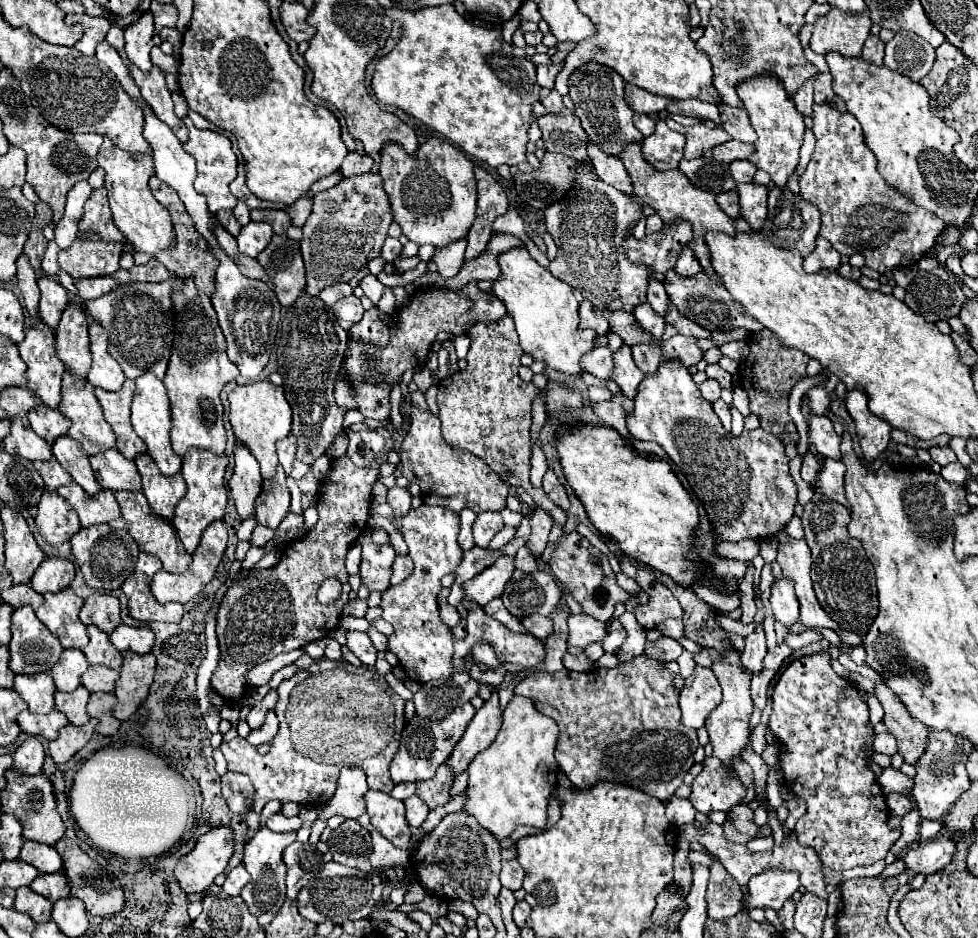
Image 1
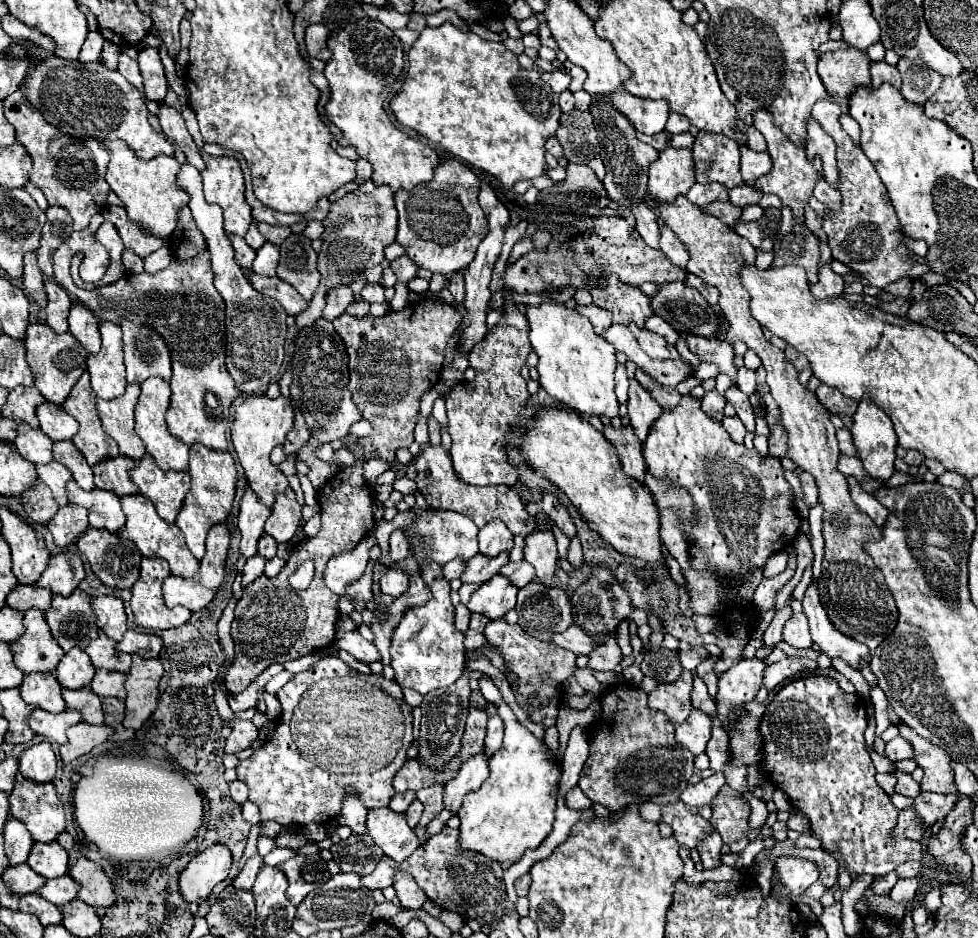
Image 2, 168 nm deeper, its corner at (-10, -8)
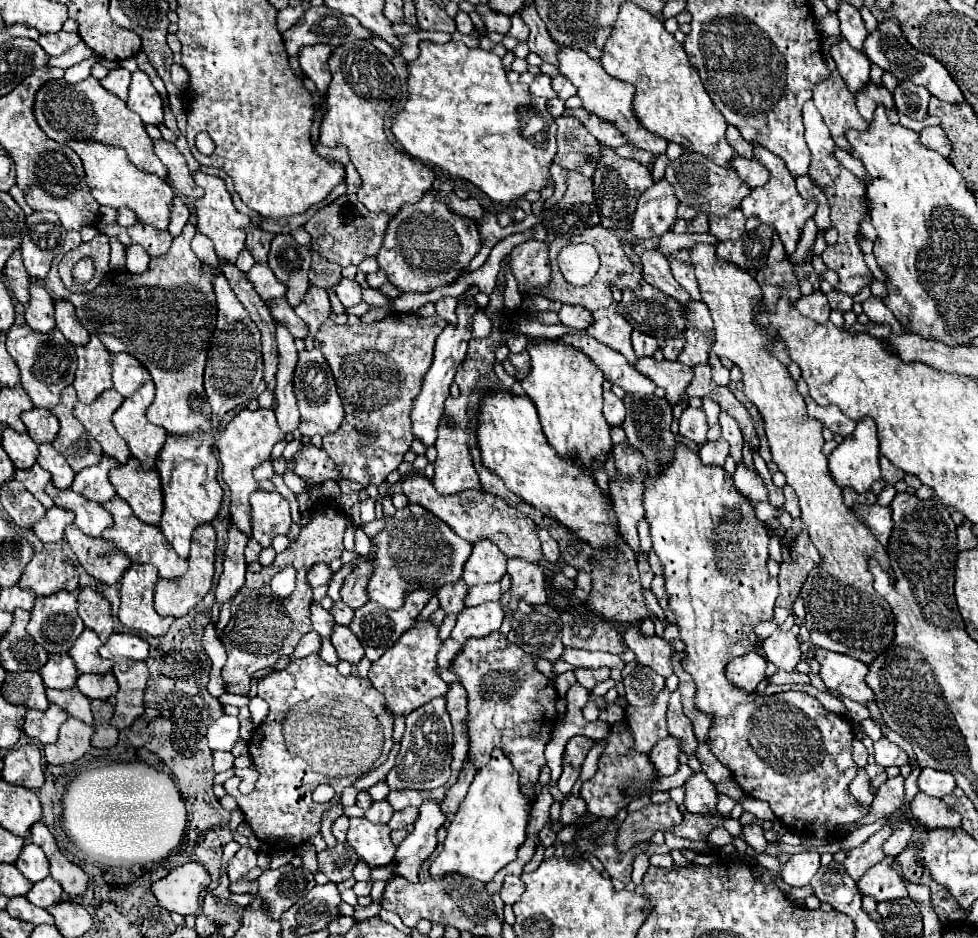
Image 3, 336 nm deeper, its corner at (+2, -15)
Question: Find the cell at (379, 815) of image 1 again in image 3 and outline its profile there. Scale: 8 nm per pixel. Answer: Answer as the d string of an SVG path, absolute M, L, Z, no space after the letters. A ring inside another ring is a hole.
M351 818L347 844L371 866L385 866L393 860L397 846L391 842L391 828L387 824L373 824L365 818Z

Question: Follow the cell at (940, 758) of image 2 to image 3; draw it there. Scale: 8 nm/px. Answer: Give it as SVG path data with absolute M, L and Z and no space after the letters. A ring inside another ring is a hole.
M919 792L911 802L913 818L919 820L929 830L935 828L959 828L961 816L957 810L947 808L947 804L939 798L925 796L925 792Z

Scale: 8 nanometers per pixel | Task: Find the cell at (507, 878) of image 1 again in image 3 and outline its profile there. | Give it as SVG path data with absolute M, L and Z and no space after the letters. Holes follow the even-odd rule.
M505 876L505 882L503 882L499 894L501 894L501 900L505 904L515 904L521 898L521 894L523 894L521 878L519 876Z

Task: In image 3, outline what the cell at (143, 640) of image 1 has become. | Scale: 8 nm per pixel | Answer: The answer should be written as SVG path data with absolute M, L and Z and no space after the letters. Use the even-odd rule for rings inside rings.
M111 634L111 638L99 648L103 658L129 658L129 660L147 660L149 644L135 634Z

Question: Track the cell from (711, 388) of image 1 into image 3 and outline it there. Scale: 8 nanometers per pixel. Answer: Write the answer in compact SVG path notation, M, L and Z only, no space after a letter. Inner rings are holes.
M685 408L679 420L679 434L701 446L703 442L707 442L707 430L709 426L703 408Z

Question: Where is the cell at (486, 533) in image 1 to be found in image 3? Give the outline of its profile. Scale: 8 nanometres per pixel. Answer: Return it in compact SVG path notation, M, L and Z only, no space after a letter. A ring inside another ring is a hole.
M479 540L473 546L469 560L465 562L463 580L467 586L497 582L505 574L505 564L505 554L491 540Z

